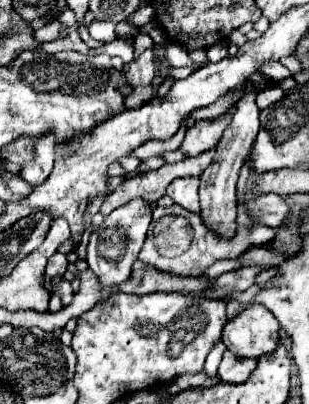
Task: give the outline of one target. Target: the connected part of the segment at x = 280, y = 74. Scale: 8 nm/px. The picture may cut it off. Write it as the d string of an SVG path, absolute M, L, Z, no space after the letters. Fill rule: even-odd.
M267 62L259 72L261 72L261 74L267 74L267 76L269 76L269 78L273 78L275 82L285 80L285 78L289 78L289 76L291 76L291 72L289 72L283 64L279 64L279 62Z

